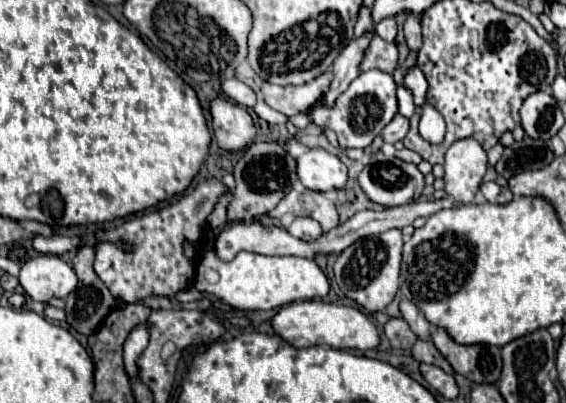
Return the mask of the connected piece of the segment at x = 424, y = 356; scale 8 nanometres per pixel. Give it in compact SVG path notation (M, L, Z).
M416 340L416 344L412 346L412 356L418 362L426 362L426 364L434 364L438 368L442 368L446 374L454 374L452 366L446 362L446 358L442 358L442 354L436 350L436 346L432 344L432 340Z

